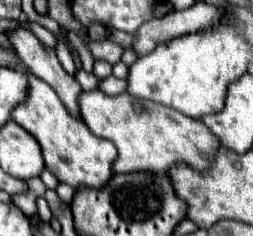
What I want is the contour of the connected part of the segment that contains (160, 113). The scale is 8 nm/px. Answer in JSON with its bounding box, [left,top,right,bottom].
[78,91,218,173]

